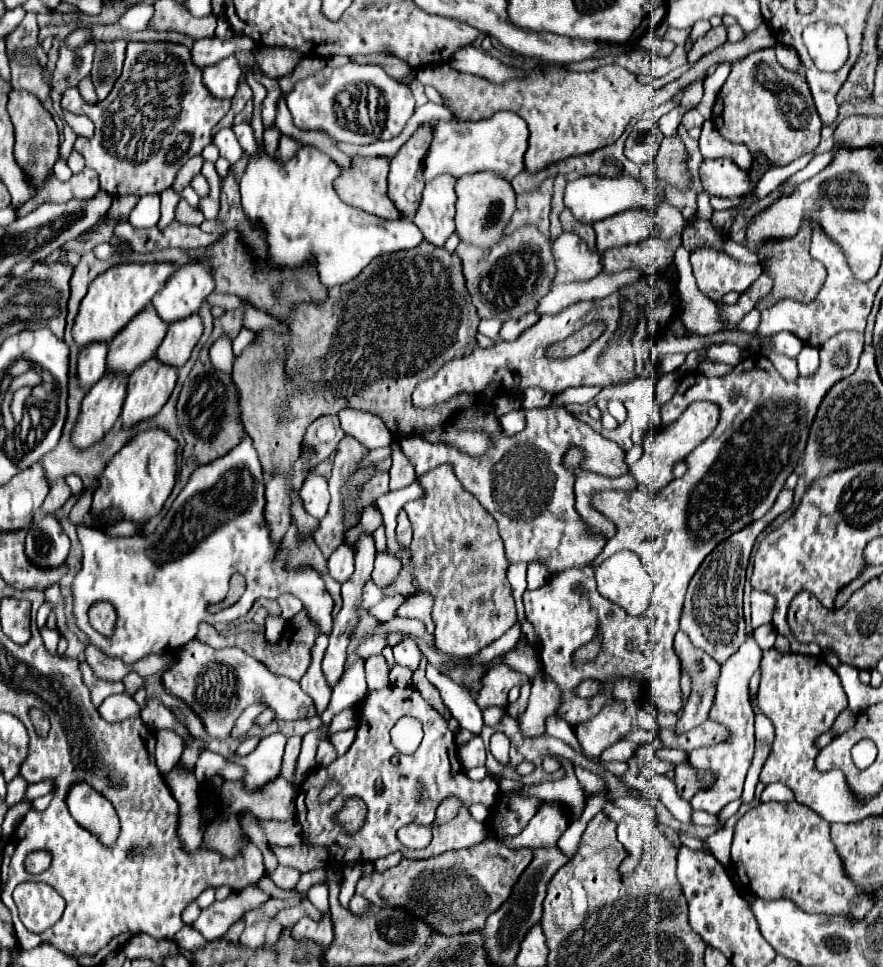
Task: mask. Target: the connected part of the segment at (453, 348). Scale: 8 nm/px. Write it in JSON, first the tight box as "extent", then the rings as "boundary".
{"extent":[232,241,480,475],"boundary":[[[422,241],[420,247],[410,251],[376,257],[356,279],[340,287],[332,287],[322,305],[298,305],[286,317],[290,335],[260,331],[258,341],[236,357],[232,377],[240,389],[242,421],[246,433],[254,441],[264,473],[290,475],[290,467],[300,455],[300,441],[306,427],[314,419],[322,415],[336,415],[344,407],[370,411],[382,417],[394,439],[446,423],[458,409],[468,407],[466,397],[458,397],[458,401],[448,401],[432,409],[412,409],[410,397],[416,385],[434,375],[438,367],[454,357],[464,357],[474,351],[478,321],[480,317],[470,303],[470,295],[466,309],[466,287],[458,257],[442,247]]]}

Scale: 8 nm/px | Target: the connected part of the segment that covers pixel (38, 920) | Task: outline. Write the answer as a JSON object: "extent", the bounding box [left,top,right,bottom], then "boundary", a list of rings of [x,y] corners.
{"extent":[13,881,66,933],"boundary":[[[42,881],[23,882],[14,889],[13,894],[22,923],[34,933],[42,933],[52,927],[62,917],[66,907],[60,893]]]}

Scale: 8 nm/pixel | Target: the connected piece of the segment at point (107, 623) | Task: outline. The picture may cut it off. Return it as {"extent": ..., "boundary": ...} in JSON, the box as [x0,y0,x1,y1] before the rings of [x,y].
{"extent":[88,601,116,635],"boundary":[[[96,601],[88,609],[90,625],[102,633],[102,635],[112,635],[114,633],[114,623],[116,623],[116,611],[112,603],[106,601]]]}

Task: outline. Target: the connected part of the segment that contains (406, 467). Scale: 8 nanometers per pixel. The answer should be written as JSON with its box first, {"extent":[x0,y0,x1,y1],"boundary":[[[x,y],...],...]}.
{"extent":[389,443,416,491],"boundary":[[[392,443],[392,467],[390,467],[389,489],[398,491],[416,479],[414,467],[408,463],[406,455],[400,451],[398,443]]]}

